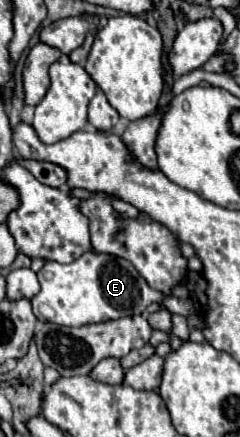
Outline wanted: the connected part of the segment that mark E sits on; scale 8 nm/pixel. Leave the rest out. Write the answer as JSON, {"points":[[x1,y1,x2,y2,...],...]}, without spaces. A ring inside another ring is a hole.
{"points":[[87,252,71,264,45,262,37,276,41,284,37,300,49,304,55,310,53,322,61,326,85,326,123,318,123,314,143,314,153,302,163,302,163,306,173,314,191,314,189,300,159,294,159,290,147,286,145,278,131,266,131,262,111,254]]}

